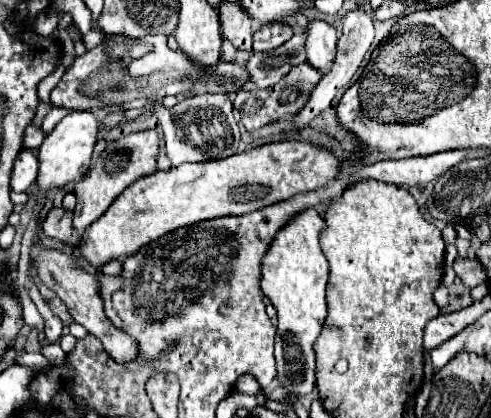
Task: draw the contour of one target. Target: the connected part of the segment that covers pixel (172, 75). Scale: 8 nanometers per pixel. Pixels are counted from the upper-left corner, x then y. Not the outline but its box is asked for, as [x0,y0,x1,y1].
[50,36,250,112]

